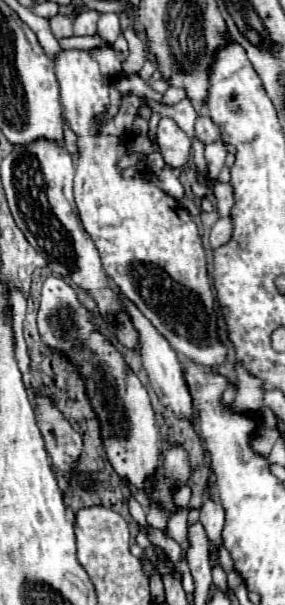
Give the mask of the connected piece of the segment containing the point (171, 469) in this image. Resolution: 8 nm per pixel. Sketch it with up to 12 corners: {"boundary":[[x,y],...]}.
{"boundary":[[182,446],[164,452],[152,478],[152,502],[174,508],[172,492],[190,476]]}

